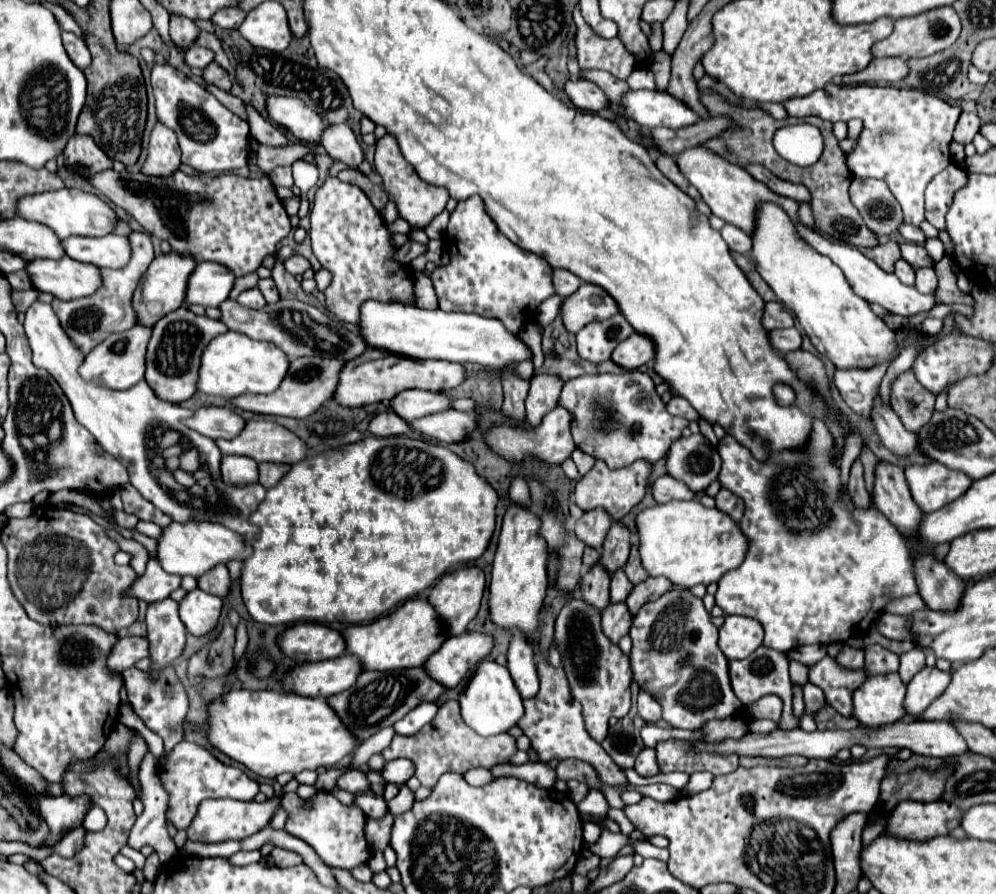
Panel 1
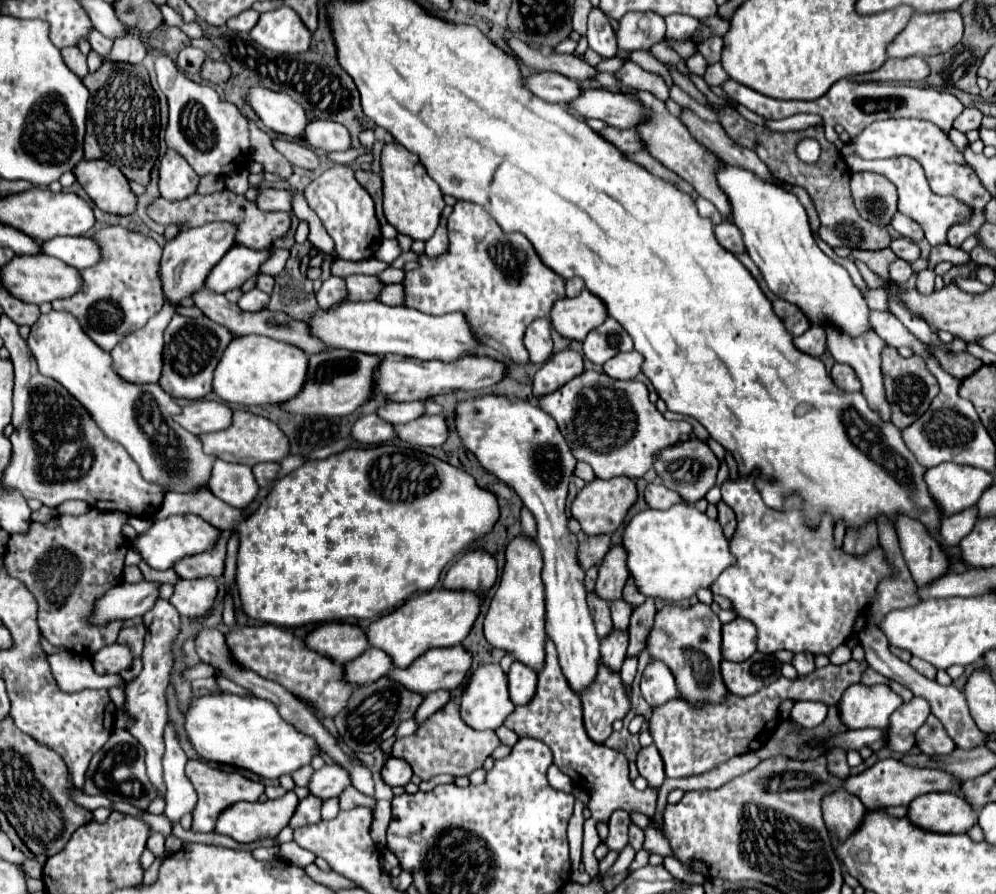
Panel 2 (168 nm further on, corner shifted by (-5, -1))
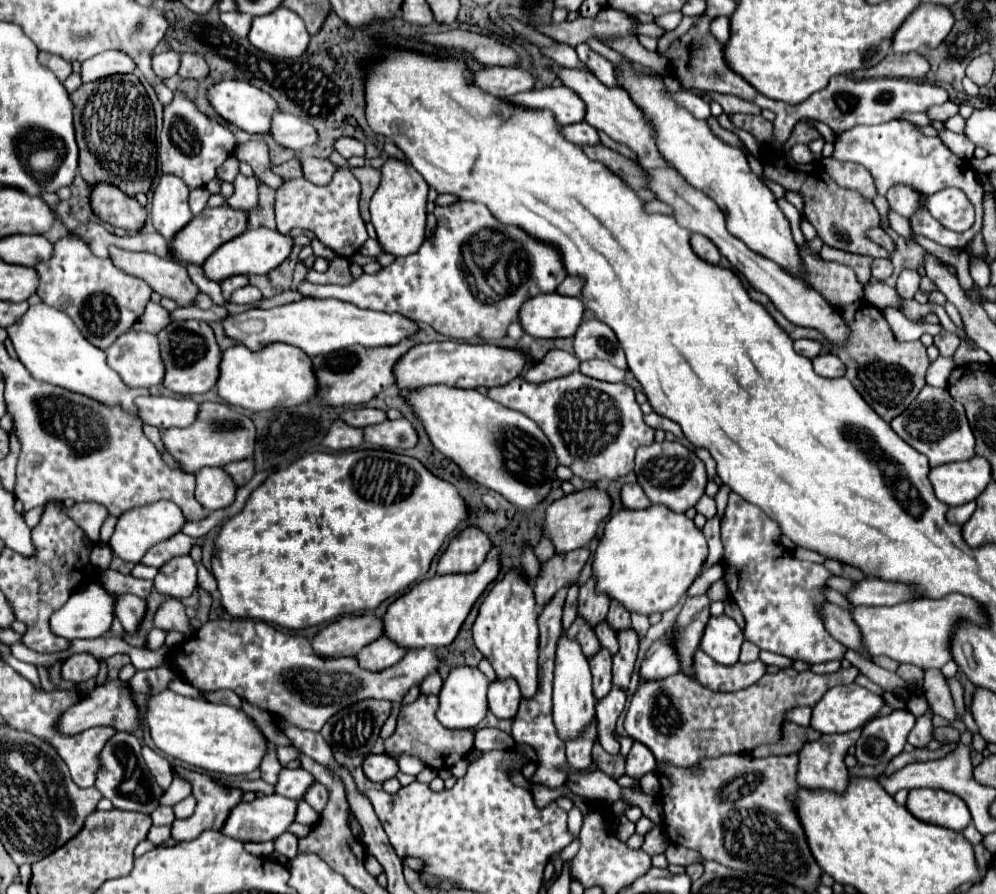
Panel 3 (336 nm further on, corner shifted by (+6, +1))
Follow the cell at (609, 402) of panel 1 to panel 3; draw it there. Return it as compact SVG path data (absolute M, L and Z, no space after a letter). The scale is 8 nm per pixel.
M573 372L549 382L531 384L521 376L505 386L489 388L489 398L533 418L555 446L559 464L569 466L585 482L617 480L633 470L633 458L641 444L655 442L655 428L647 426L635 402L635 392L625 382L601 382Z

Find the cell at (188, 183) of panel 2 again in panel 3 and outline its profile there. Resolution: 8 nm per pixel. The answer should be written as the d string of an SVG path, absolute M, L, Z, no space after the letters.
M161 174L155 188L153 188L153 202L151 202L151 220L153 226L161 236L167 240L177 234L189 220L189 186L175 176L175 174Z

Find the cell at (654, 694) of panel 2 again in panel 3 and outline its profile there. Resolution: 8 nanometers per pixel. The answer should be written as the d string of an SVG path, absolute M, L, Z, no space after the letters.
M661 636L645 654L645 660L641 662L639 668L639 676L641 682L649 682L649 680L661 680L667 676L673 676L679 672L679 662L677 662L677 654L673 650L673 644Z

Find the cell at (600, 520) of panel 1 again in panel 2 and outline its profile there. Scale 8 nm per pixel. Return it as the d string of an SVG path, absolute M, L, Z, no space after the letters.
M578 534L578 564L588 570L592 566L600 566L602 558L610 550L610 536L586 536Z

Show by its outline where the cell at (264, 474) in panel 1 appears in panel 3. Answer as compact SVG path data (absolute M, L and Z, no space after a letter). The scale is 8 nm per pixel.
M251 458L239 460L239 462L231 462L229 466L225 466L225 472L229 472L233 476L233 480L237 482L237 486L243 486L243 484L247 484L253 478L255 464L253 464Z

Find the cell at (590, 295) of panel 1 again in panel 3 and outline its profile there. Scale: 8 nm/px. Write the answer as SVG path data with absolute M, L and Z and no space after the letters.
M539 294L521 306L521 326L535 338L569 338L575 336L585 318L585 306L575 296Z

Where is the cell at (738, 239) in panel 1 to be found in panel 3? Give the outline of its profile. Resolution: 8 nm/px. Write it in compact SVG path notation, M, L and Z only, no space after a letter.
M693 234L693 236L691 236L691 246L693 246L695 254L699 254L701 258L705 258L707 262L719 264L721 252L719 252L717 246L713 246L713 242L709 242L709 238L705 238L703 234Z

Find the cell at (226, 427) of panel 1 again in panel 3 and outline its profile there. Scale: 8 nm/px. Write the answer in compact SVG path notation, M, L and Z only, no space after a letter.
M141 396L137 398L137 408L145 424L167 430L173 426L187 428L197 420L199 404L191 398L175 396Z

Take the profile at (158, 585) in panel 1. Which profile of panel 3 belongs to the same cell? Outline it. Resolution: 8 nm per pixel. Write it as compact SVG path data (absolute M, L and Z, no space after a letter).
M101 584L81 586L69 602L57 610L51 618L51 630L57 636L75 638L99 638L113 622L117 600Z

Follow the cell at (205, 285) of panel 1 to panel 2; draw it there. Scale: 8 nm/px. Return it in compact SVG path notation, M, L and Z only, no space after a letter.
M234 246L224 258L212 268L206 278L206 286L214 292L228 292L240 288L242 284L260 272L260 266L270 256L270 248L266 250L252 250L252 248L238 248Z

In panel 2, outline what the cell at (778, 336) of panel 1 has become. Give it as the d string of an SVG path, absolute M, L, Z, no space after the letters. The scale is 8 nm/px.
M812 326L804 336L794 338L794 344L810 356L822 356L826 352L826 332L820 326Z

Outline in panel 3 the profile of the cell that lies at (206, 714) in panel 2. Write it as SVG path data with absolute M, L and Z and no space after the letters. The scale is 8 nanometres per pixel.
M171 690L151 696L147 724L159 750L207 772L221 772L229 776L255 772L269 750L263 730L243 710L227 704L213 704L199 698L181 696Z

